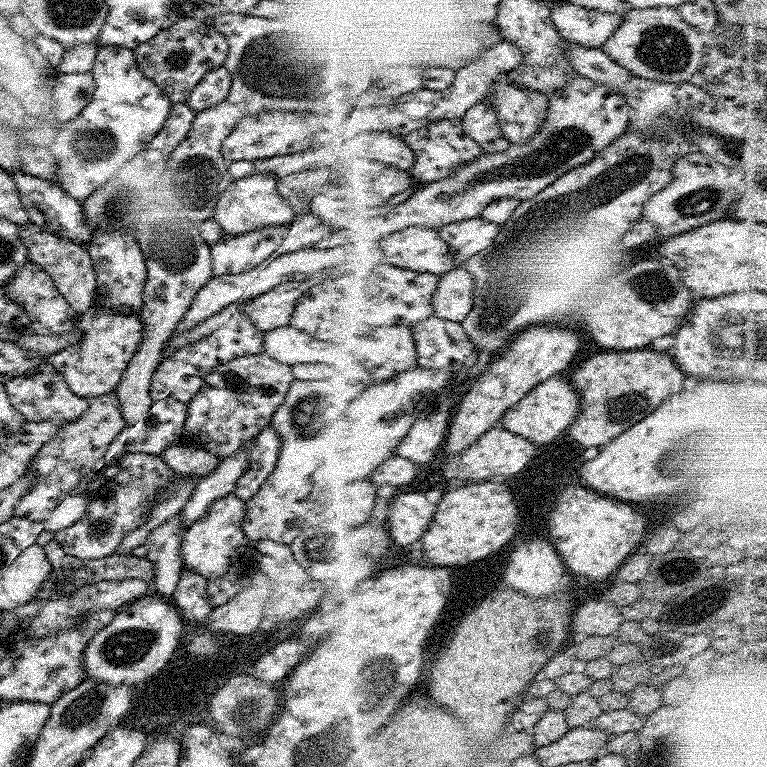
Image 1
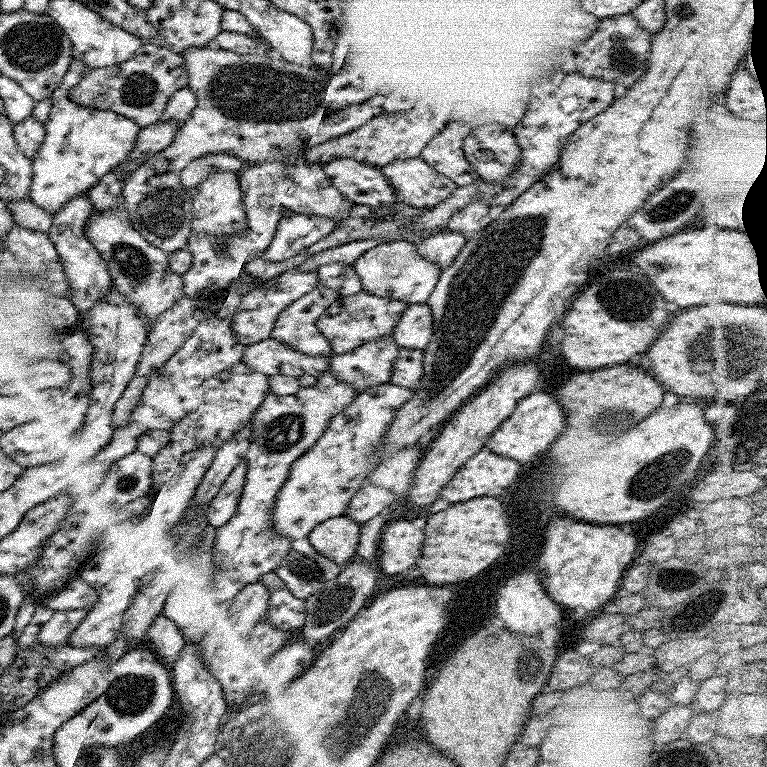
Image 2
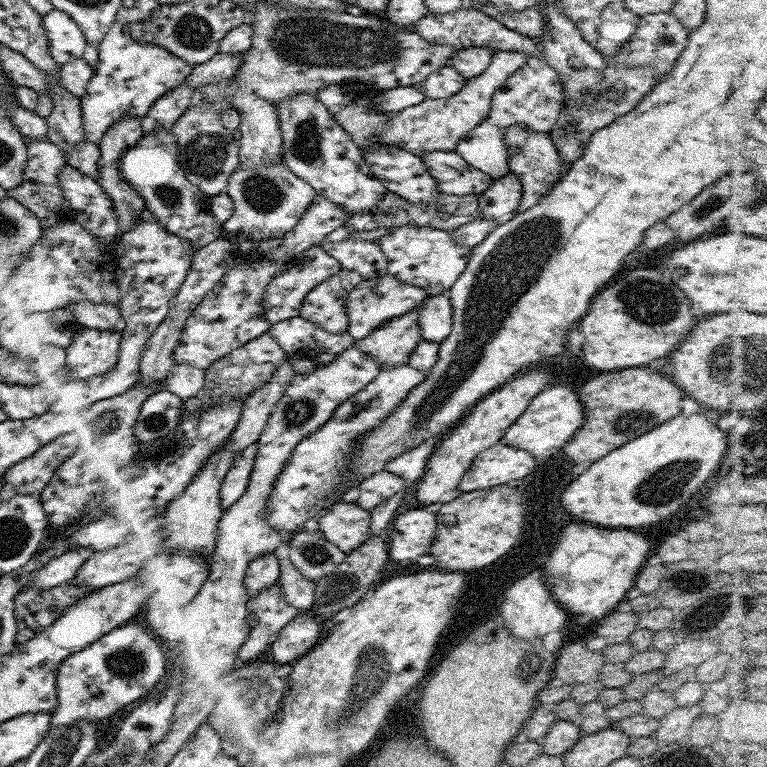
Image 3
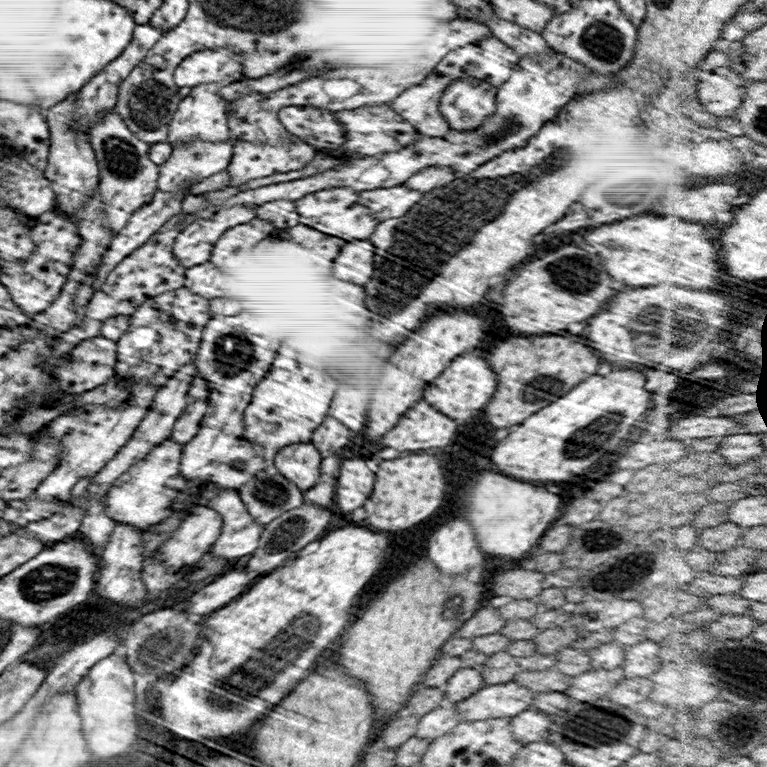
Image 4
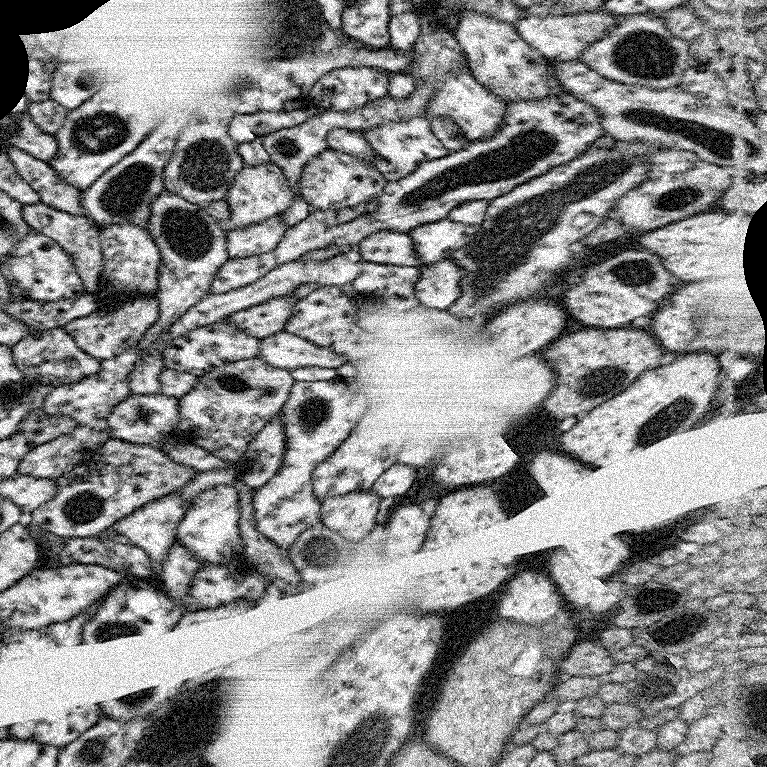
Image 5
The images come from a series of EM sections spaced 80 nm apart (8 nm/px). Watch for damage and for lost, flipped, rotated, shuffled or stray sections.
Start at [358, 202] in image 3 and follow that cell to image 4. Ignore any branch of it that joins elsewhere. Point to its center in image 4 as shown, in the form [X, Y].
[250, 122]

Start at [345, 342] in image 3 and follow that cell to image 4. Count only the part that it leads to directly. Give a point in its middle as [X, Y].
[205, 280]

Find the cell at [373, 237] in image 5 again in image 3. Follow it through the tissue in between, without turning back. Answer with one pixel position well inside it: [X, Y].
[424, 257]

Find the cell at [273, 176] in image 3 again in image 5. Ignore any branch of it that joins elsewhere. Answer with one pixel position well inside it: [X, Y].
[262, 238]

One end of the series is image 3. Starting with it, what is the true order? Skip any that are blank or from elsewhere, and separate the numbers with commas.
3, 2, 4, 1, 5

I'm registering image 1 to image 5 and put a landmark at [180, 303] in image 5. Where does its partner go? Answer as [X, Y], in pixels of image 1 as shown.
[164, 328]

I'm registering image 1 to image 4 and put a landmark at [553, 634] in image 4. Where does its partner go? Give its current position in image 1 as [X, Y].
[638, 668]

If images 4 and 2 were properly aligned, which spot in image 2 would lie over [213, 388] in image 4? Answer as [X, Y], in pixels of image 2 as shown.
[256, 469]

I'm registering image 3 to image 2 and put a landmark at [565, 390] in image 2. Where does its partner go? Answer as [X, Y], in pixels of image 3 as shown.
[580, 388]

